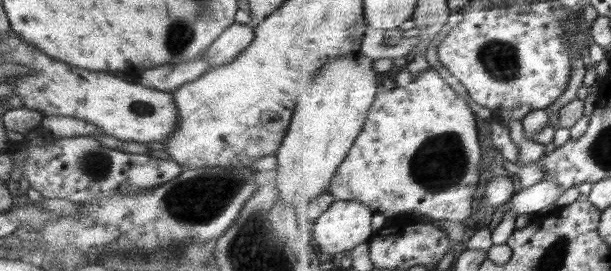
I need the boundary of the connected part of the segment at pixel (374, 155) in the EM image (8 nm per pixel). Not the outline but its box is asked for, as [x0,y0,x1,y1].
[329,69,482,222]

